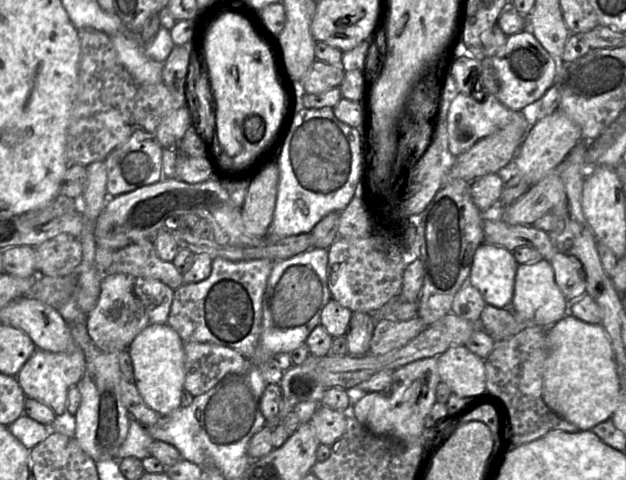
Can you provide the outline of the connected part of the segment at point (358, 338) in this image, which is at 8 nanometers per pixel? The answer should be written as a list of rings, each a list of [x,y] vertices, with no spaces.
[[[353,312],[346,333],[350,355],[365,355],[368,353],[375,322],[373,314]]]

